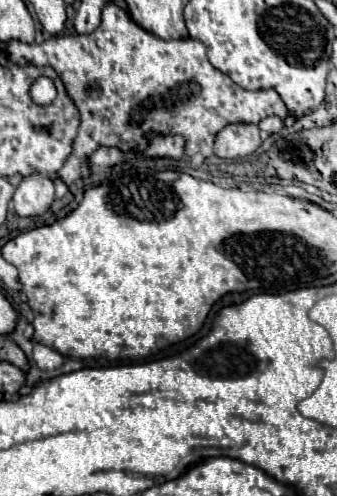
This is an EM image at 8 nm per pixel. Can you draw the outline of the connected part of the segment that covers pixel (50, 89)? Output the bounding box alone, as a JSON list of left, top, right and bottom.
[31,77,55,105]

